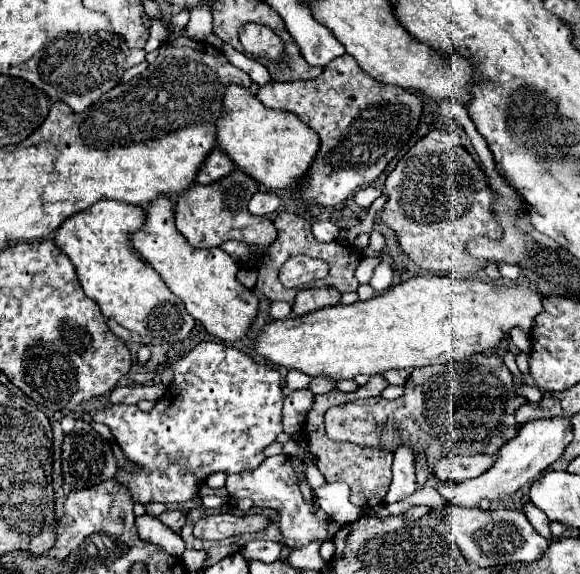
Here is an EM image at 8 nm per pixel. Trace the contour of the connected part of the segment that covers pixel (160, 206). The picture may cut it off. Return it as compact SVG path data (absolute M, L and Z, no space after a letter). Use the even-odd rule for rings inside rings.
M161 196L151 204L145 226L133 236L133 248L157 270L167 288L183 300L187 312L201 322L211 336L225 342L239 342L247 336L259 312L257 296L235 278L239 266L227 252L221 248L195 250L187 244L187 240L175 228L169 198Z

